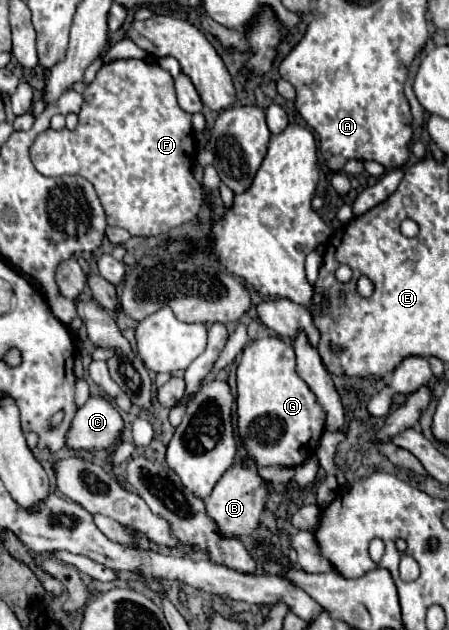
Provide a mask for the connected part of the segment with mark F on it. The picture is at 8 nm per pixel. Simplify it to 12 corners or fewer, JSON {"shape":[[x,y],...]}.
{"shape":[[101,65],[75,131],[31,147],[107,223],[165,235],[203,205],[171,73]]}

